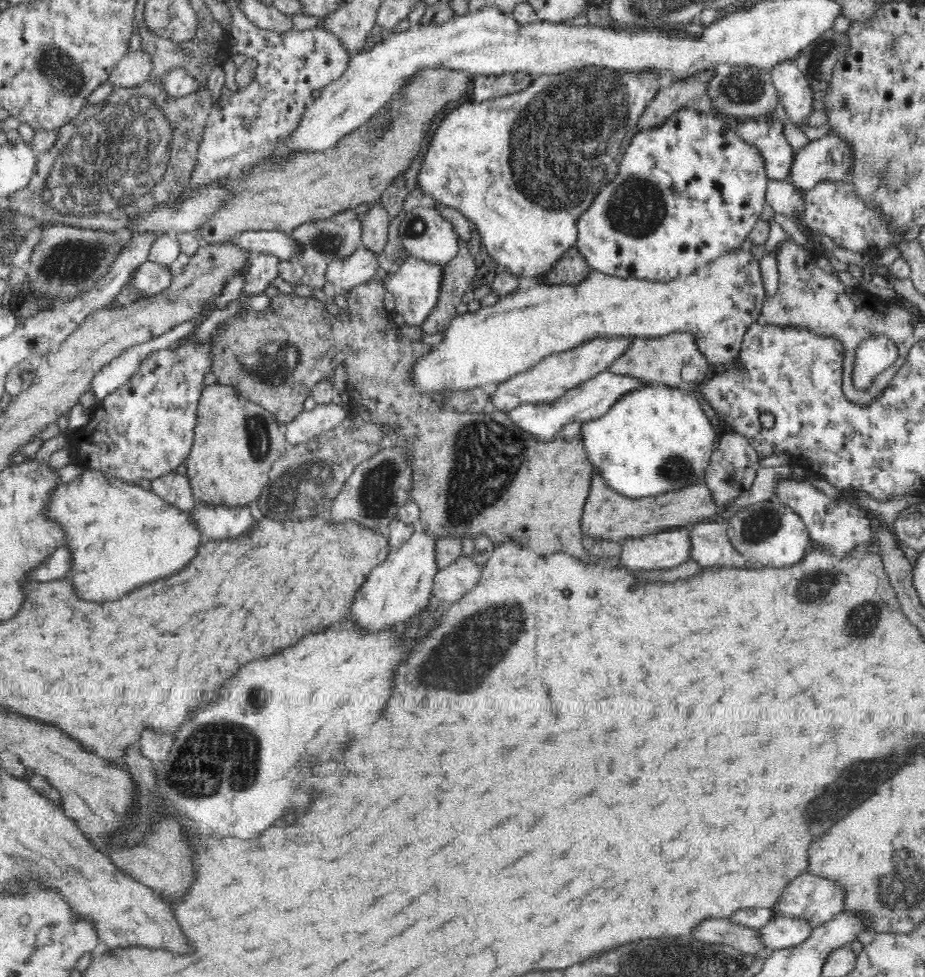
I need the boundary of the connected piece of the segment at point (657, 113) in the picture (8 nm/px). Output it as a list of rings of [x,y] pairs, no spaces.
[[[722,66],[706,67],[683,79],[673,80],[668,88],[662,88],[656,98],[644,110],[638,130],[656,126],[677,111],[680,107],[690,106],[699,111],[712,111],[712,101],[708,95],[710,80],[723,71]]]

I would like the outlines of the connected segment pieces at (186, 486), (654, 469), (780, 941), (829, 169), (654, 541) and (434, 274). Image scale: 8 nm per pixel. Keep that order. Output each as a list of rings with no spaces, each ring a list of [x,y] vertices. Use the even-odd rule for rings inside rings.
[[[169,472],[150,480],[150,488],[162,500],[176,507],[181,513],[189,512],[197,503],[190,489],[190,482],[186,476],[176,472]]]
[[[668,385],[644,386],[624,394],[602,418],[581,428],[596,474],[630,498],[642,498],[690,486],[704,477],[716,442],[712,423],[693,392]]]
[[[775,914],[768,924],[765,924],[762,928],[755,929],[758,940],[761,942],[761,948],[764,950],[761,956],[768,957],[768,954],[774,952],[774,950],[790,948],[802,944],[802,942],[811,935],[811,930],[811,926],[800,918],[790,918]]]
[[[829,132],[795,152],[795,164],[789,178],[806,192],[820,179],[847,178],[854,162],[852,143],[838,133]]]
[[[688,527],[642,537],[628,537],[622,544],[620,566],[631,570],[666,570],[689,560]]]
[[[405,254],[402,266],[391,276],[385,287],[394,298],[396,312],[404,318],[406,324],[413,327],[421,326],[433,306],[436,306],[440,282],[442,282],[442,266],[429,264]]]

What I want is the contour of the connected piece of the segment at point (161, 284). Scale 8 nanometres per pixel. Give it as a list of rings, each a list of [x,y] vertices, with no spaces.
[[[148,260],[143,263],[134,274],[134,278],[130,279],[138,290],[147,295],[157,295],[172,285],[174,274],[170,266]]]

